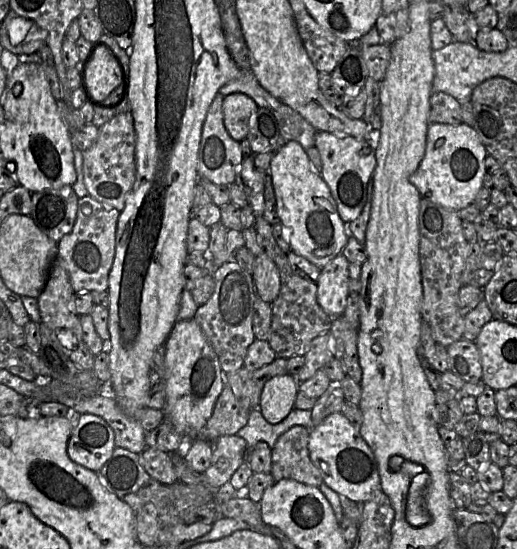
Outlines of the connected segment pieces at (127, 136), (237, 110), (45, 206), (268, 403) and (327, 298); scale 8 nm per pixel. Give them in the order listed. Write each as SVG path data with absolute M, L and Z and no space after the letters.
M130 111L115 115L99 127L96 141L83 152L83 175L88 195L119 211L125 207L126 197L136 179L136 135Z
M231 93L223 100L223 122L229 135L240 142L247 137L257 104L243 93Z
M70 185L32 192L30 216L41 231L58 243L73 228L78 199Z
M289 374L267 381L260 396L260 411L265 420L270 424L283 421L294 409L297 392L295 380Z
M340 253L328 262L317 281L317 301L333 318L341 317L349 296L349 261Z

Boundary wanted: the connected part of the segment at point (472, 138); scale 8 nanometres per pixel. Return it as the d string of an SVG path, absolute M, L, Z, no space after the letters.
M463 122L458 125L430 123L424 157L409 181L423 198L449 210L459 211L473 203L483 187L487 155L486 148L471 126Z

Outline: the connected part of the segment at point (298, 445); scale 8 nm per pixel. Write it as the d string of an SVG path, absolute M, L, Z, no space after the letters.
M293 426L283 433L271 449L271 475L275 482L292 479L300 483L319 487L323 483L320 471L309 457L309 429Z

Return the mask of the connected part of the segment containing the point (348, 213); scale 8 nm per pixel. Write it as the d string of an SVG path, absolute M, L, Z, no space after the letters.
M317 131L315 147L321 155L321 176L330 188L337 204L338 214L343 222L349 223L361 214L366 203L368 181L376 167L375 150L365 140L339 137L325 131Z

